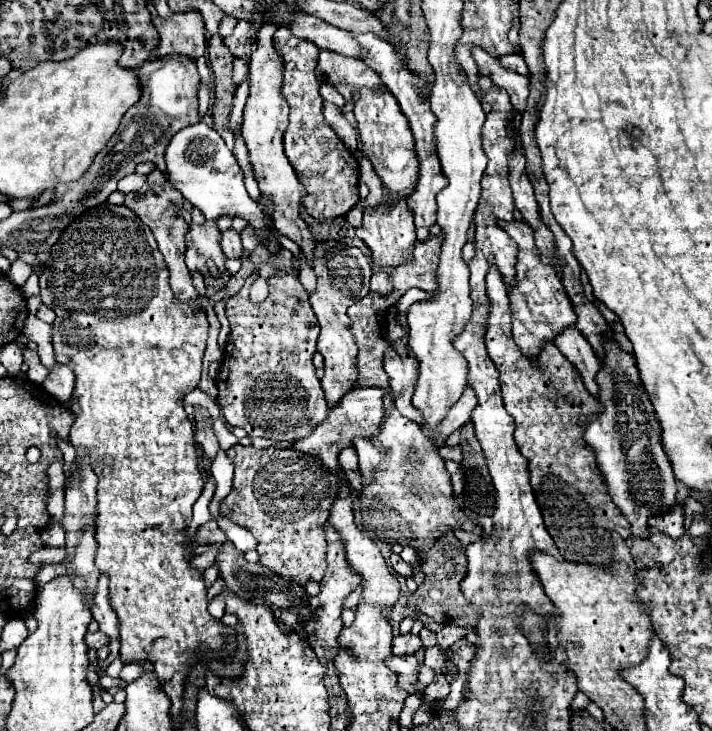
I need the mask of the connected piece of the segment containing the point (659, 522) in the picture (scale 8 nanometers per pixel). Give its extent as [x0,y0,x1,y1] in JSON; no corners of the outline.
[649,503,685,539]

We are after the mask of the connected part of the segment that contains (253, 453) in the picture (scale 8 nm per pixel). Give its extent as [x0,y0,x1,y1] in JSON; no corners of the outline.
[219,445,339,587]

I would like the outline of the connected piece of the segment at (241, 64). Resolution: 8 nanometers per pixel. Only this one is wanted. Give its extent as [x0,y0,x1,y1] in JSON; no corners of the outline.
[233,55,249,87]

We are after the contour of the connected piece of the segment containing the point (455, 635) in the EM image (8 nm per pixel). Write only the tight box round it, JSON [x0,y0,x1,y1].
[437,625,475,649]

